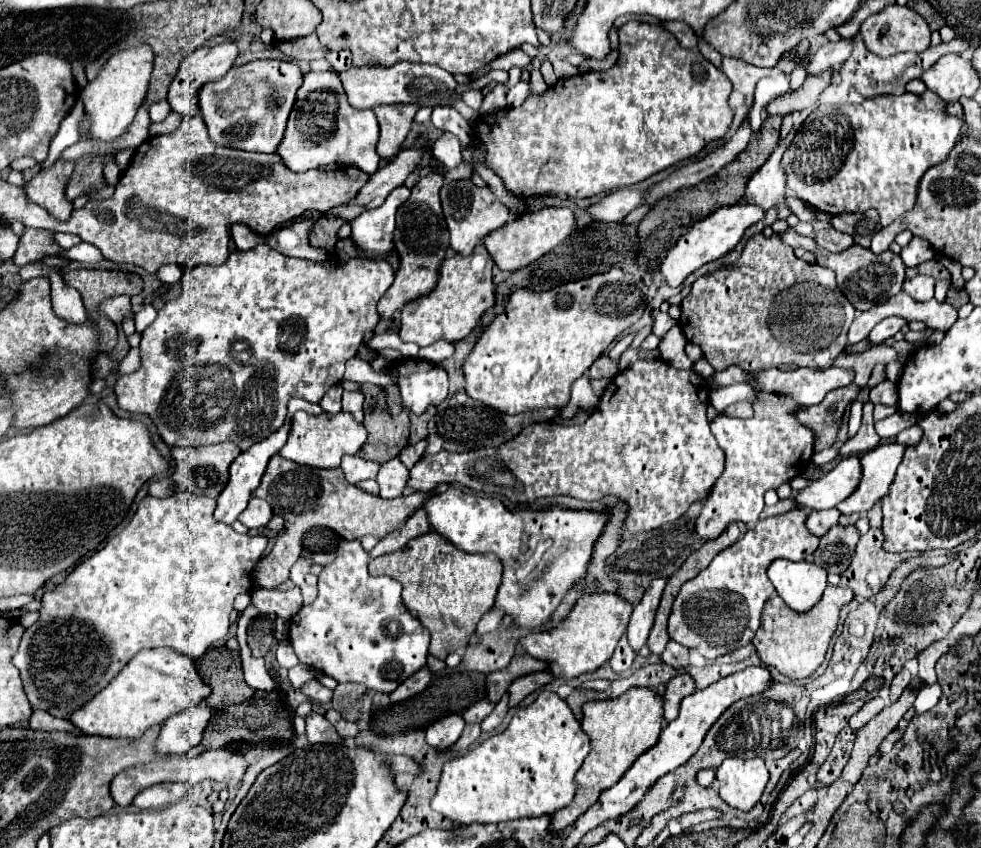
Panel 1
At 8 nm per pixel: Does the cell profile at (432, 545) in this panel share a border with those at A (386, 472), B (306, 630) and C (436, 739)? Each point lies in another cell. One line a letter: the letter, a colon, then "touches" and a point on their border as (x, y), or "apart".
A: apart
B: touches (403, 601)
C: apart

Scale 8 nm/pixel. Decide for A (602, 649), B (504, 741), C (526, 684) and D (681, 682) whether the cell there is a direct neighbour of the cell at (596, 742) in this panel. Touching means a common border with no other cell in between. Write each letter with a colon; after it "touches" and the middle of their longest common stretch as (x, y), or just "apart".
A: apart
B: touches (578, 769)
C: apart
D: touches (662, 709)

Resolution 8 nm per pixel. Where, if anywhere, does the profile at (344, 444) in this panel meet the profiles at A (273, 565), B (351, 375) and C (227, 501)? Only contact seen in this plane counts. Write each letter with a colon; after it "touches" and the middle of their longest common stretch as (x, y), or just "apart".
A: touches (305, 465)
B: apart
C: touches (292, 421)

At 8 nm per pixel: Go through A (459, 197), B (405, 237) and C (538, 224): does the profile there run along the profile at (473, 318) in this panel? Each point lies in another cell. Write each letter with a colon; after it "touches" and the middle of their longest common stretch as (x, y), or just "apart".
A: touches (467, 254)
B: touches (430, 291)
C: touches (489, 253)

